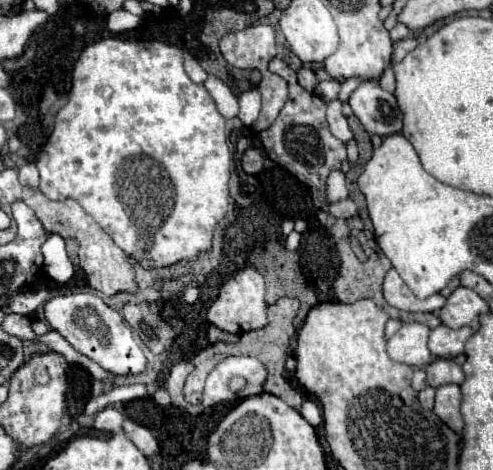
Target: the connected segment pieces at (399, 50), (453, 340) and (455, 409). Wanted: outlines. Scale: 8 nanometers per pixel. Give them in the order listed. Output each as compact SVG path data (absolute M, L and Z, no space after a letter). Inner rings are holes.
M403 38L395 44L395 50L393 50L393 62L401 62L407 52L411 52L413 48L417 46L417 38Z
M441 324L435 330L431 330L429 350L431 350L431 354L441 356L441 358L459 356L459 354L463 354L465 342L469 340L471 334L473 334L473 330L467 328L467 326L459 328L459 330L453 330L453 328L447 328L447 326Z
M445 384L437 388L433 412L457 434L461 434L463 430L463 418L459 406L461 406L461 390L457 384Z

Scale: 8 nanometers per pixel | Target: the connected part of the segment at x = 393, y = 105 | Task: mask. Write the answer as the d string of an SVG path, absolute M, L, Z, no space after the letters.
M361 82L351 94L349 104L371 136L379 134L385 138L403 130L403 114L397 106L397 98L385 92L377 82Z

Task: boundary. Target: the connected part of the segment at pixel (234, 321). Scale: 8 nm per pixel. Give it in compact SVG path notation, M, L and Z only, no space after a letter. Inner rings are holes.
M245 268L225 280L219 290L217 300L209 308L209 322L217 328L233 334L243 334L249 330L265 328L267 322L267 304L265 304L265 282L255 268Z

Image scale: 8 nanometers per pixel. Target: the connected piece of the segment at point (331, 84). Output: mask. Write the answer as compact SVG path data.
M321 80L321 82L317 84L317 88L315 88L315 94L317 94L323 102L331 102L331 100L337 98L339 88L341 88L341 84L339 84L337 80Z

